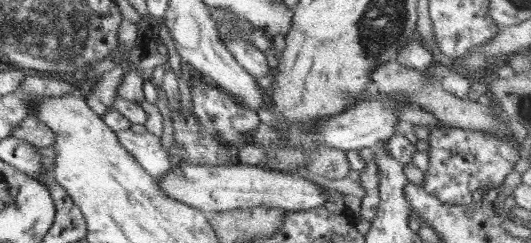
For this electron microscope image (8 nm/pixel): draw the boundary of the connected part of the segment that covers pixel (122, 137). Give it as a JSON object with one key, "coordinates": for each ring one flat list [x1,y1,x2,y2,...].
{"coordinates":[[128,129,116,131,116,136,119,145,133,156,147,175,155,179,159,179,175,162,175,159,167,158,159,137,153,134,137,134]]}

